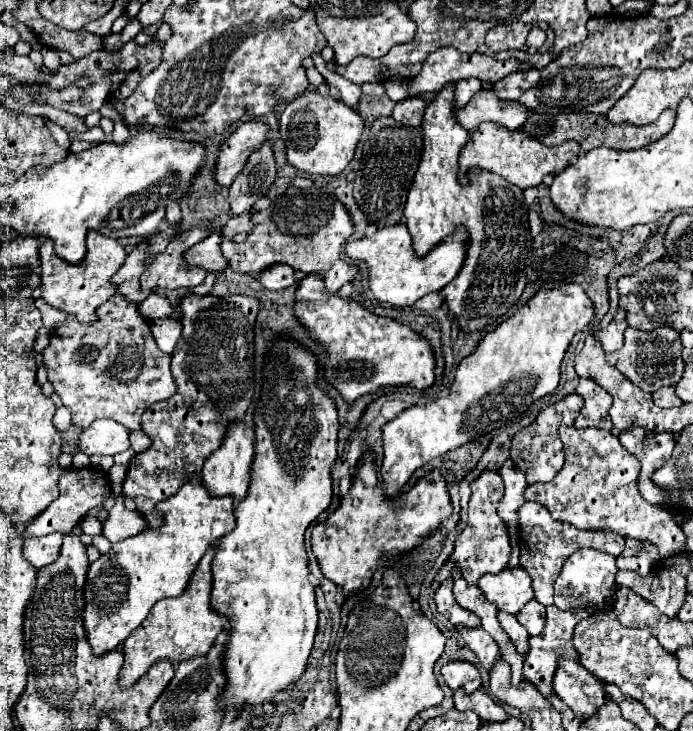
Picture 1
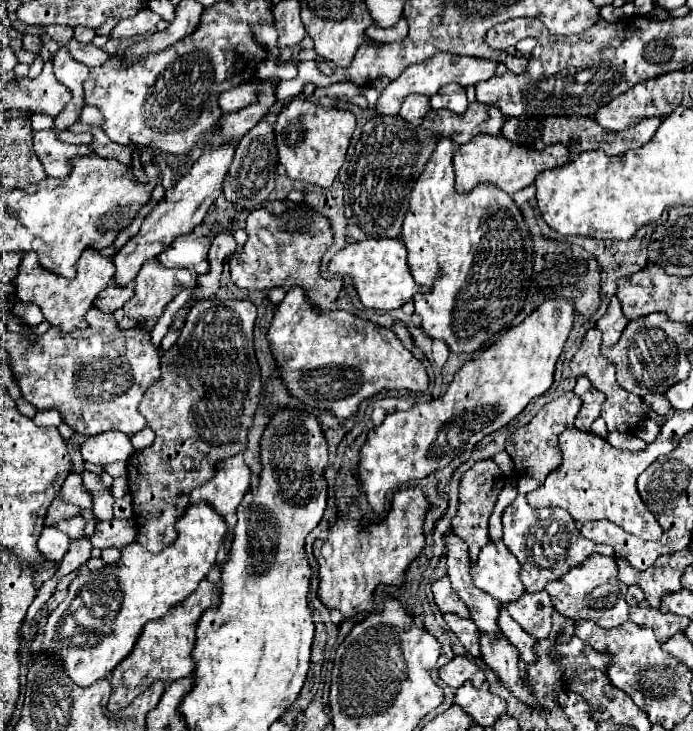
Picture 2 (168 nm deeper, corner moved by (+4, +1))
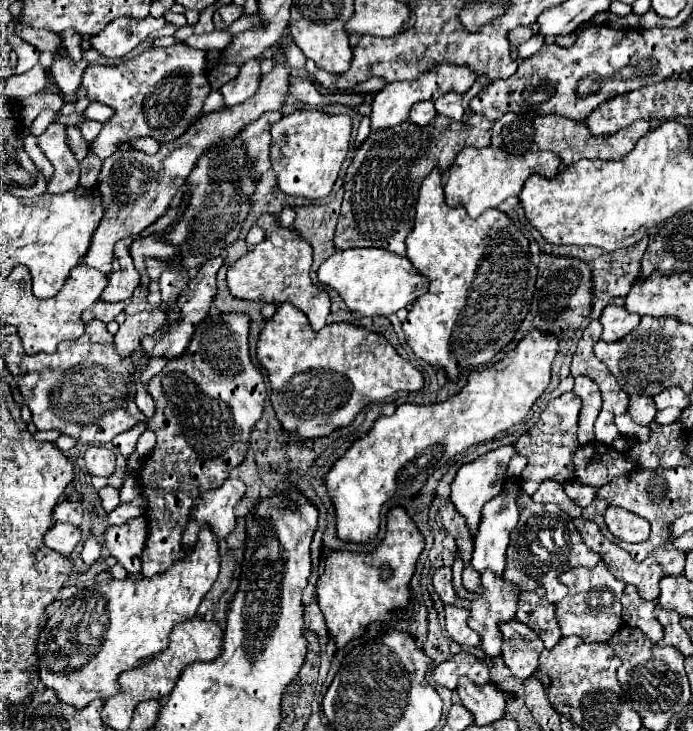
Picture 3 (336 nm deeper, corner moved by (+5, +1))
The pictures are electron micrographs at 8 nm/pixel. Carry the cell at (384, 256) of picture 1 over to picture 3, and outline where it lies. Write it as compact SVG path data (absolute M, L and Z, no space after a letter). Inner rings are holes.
M347 249L335 251L321 267L319 281L339 293L349 311L359 313L363 317L389 315L395 313L417 297L427 293L429 280L413 267L407 257L391 255L383 249Z

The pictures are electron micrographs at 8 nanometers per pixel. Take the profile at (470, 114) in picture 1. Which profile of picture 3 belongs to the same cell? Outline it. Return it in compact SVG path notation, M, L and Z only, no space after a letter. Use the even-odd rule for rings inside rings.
M437 115L425 127L407 121L391 131L369 135L361 149L355 151L355 157L345 171L345 197L333 239L335 249L345 251L355 247L379 247L395 255L405 255L405 237L415 225L415 203L421 181L433 169L449 169L465 145L487 147L489 141L491 121L483 115L471 115L467 123Z

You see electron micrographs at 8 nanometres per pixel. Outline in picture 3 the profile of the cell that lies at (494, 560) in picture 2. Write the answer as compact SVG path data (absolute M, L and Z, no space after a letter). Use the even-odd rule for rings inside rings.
M501 491L489 503L485 503L471 559L471 565L479 573L483 573L487 567L497 575L503 573L509 535L519 521L519 507L517 507L519 495L521 491L517 493Z

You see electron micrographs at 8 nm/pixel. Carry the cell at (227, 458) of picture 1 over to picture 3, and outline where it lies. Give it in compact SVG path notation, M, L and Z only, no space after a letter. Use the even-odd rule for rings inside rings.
M227 479L223 487L207 491L195 501L191 519L183 533L183 551L195 547L199 531L207 525L217 539L225 539L235 529L235 505L245 495L245 483L241 479Z

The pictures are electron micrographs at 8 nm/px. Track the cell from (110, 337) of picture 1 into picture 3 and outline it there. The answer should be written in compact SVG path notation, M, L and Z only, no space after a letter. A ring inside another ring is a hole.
M89 323L85 327L85 333L75 339L61 343L55 355L25 355L19 353L19 337L17 335L7 335L5 337L5 363L11 371L11 375L17 381L17 387L27 403L27 407L33 413L33 423L39 431L49 431L55 429L63 435L69 435L77 441L83 443L93 443L93 445L105 445L111 443L113 437L119 433L125 433L131 429L137 421L143 421L145 415L139 411L135 405L135 383L133 383L133 363L129 359L121 359L119 353L115 351L113 335L107 331L105 323Z

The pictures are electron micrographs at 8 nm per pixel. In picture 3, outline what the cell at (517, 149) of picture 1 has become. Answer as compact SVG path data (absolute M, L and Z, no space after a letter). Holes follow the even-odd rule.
M465 147L457 155L457 159L453 161L453 165L449 167L447 183L443 187L443 191L445 191L445 203L449 207L463 205L467 209L467 215L475 219L483 211L487 211L491 207L499 207L505 199L517 197L519 191L523 189L523 183L533 173L549 177L549 179L555 177L557 169L559 169L559 163L561 163L561 159L557 155L553 155L551 151L527 153L527 155L519 155L517 157L517 155L509 155L509 153L493 149L493 147L483 147L483 149Z

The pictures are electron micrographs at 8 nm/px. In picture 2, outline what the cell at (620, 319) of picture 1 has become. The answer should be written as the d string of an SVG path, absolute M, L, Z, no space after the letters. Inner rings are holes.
M612 297L606 315L596 323L596 327L602 331L602 345L606 345L606 347L616 345L626 325L628 325L628 319L624 319L620 301L618 301L618 297Z

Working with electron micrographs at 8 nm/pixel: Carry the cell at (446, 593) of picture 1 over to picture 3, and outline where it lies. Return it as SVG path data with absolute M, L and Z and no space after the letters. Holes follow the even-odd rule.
M441 567L433 575L433 587L445 605L457 605L459 597L451 585L451 567Z

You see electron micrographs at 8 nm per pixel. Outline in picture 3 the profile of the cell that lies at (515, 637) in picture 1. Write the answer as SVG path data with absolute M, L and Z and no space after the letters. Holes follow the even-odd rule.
M517 619L499 623L503 635L503 663L511 669L517 679L527 679L537 667L537 659L543 651L543 641L531 631L531 627Z

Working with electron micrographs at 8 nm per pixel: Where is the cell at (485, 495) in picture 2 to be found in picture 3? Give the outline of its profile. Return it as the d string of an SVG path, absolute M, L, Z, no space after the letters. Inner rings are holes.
M503 445L503 447L495 449L495 451L487 451L485 455L481 455L479 459L463 465L463 467L457 471L457 475L455 475L453 483L451 483L451 501L455 501L457 511L467 519L467 527L471 529L473 535L475 535L475 531L479 529L481 507L483 507L493 495L497 495L497 493L503 489L503 485L505 485L505 481L507 481L507 473L505 473L505 471L507 471L507 465L509 465L509 461L511 461L513 455L517 455L515 447L513 447L513 445Z

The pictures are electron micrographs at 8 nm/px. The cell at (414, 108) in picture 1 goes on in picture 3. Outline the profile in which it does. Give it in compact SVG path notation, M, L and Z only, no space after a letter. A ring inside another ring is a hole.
M417 103L417 105L411 109L409 121L415 123L415 125L427 125L435 115L437 115L437 111L435 111L433 103Z

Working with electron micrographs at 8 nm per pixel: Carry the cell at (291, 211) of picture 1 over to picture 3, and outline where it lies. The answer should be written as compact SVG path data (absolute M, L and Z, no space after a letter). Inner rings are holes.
M261 215L257 221L259 227L265 227L265 241L255 245L253 251L243 255L239 261L229 265L227 285L233 297L245 301L263 301L263 303L293 303L299 311L303 311L313 327L319 331L329 317L329 295L311 283L309 267L311 267L311 245L303 243L293 229L281 229L277 225L275 215Z

